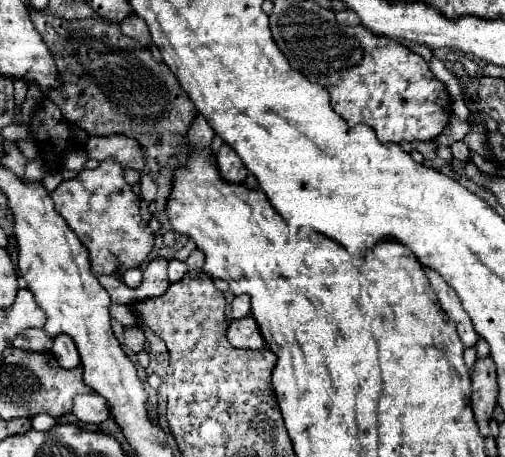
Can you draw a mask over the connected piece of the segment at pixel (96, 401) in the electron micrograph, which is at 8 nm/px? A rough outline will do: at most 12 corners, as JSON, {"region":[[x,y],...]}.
{"region":[[100,394],[74,398],[72,414],[102,424],[110,410]]}

